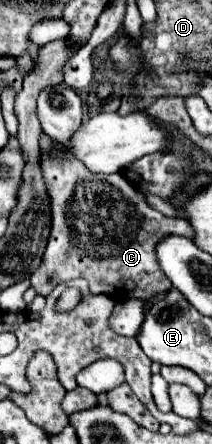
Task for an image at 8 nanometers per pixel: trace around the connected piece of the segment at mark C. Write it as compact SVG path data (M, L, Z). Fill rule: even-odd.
M46 133L40 135L40 149L42 149L42 171L44 171L44 179L46 179L48 195L50 195L50 201L52 201L52 233L50 233L50 239L48 239L48 247L46 247L46 253L44 253L42 265L40 265L38 271L30 277L32 287L36 289L38 295L44 295L44 297L46 297L46 295L48 295L58 283L64 283L64 281L70 281L70 279L82 277L82 279L88 281L92 293L104 293L104 295L110 295L110 297L114 295L114 299L120 301L120 303L122 303L122 301L128 301L128 299L142 299L142 301L146 303L146 305L144 305L144 313L148 313L154 295L164 293L164 291L168 291L168 289L172 287L170 281L168 281L168 277L162 273L160 265L156 263L156 237L162 239L162 237L166 237L166 235L180 235L180 237L188 237L188 239L194 241L194 229L190 229L190 223L188 223L186 219L182 219L182 217L174 217L174 219L170 219L170 217L164 217L164 215L162 215L160 211L156 211L154 207L150 207L150 205L146 203L146 197L144 197L134 185L130 185L130 183L124 179L122 173L112 173L112 175L90 173L90 171L82 165L82 161L78 161L78 159L74 159L74 157L70 157L70 155L64 155L62 159L60 159L60 157L54 157L52 151L54 151L54 149L62 149L62 147L60 147L54 139L46 137Z

